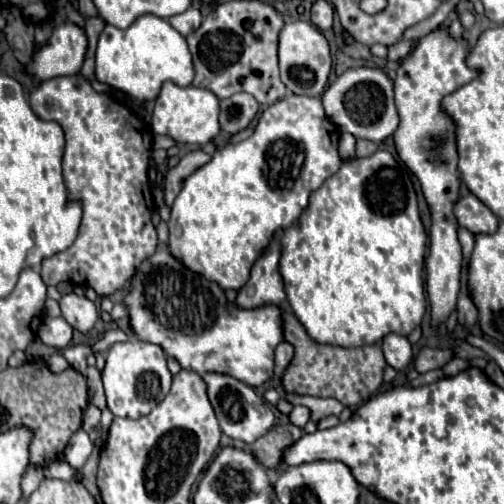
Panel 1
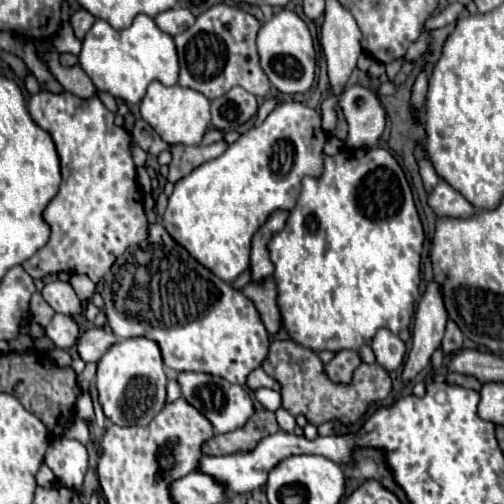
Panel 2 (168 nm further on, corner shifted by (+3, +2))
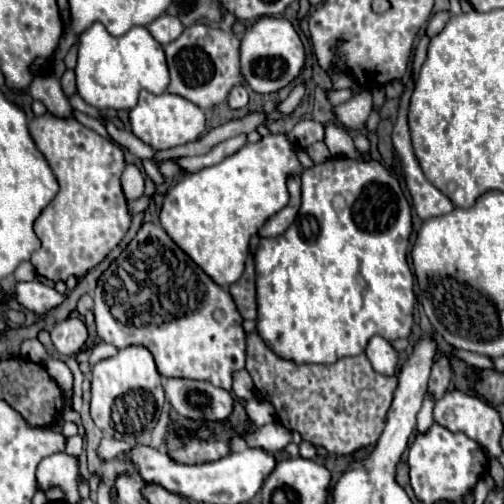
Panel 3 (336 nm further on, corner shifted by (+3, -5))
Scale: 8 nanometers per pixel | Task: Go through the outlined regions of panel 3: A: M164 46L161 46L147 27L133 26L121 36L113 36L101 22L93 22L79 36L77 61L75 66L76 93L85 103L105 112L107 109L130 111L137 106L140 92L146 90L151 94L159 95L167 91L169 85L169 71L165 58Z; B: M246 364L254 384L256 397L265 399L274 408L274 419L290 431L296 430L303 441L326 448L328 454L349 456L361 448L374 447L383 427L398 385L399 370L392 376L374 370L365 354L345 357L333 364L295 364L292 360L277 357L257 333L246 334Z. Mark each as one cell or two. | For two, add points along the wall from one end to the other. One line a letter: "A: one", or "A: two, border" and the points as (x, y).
A: one
B: one

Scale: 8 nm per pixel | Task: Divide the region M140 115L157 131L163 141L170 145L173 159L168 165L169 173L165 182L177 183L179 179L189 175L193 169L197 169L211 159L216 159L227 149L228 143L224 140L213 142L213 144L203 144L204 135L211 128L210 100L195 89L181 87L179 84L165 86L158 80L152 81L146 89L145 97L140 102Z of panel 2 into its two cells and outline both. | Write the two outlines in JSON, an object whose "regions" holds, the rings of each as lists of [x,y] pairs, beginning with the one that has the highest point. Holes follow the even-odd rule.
{"regions":[[[[158,80],[152,81],[146,89],[140,102],[140,115],[170,146],[203,145],[204,135],[211,128],[210,100],[203,93],[179,84],[165,86]]],[[[224,140],[213,142],[213,144],[205,143],[194,146],[177,144],[170,146],[173,159],[168,165],[169,173],[164,181],[172,184],[177,183],[179,179],[189,175],[193,169],[197,169],[203,163],[222,155],[227,146],[228,143],[225,143]]]]}

